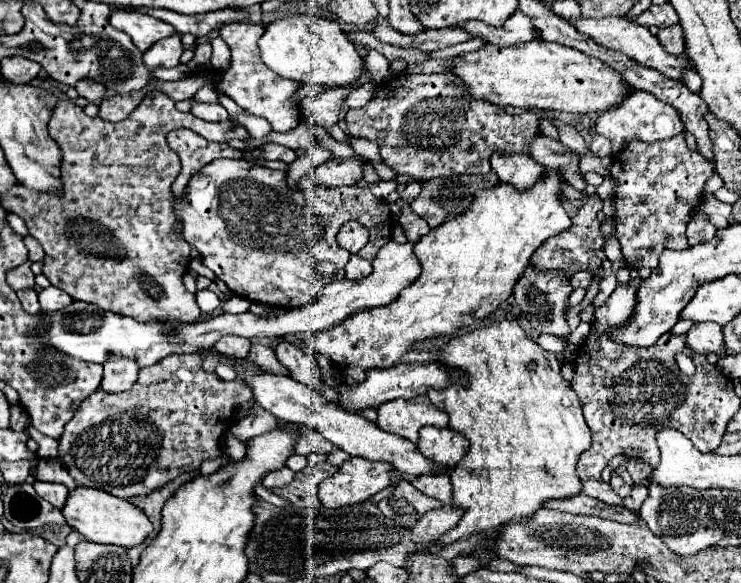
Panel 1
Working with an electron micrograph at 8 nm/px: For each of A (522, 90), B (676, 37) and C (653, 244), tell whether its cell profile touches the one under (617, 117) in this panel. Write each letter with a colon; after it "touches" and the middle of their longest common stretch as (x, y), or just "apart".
A: touches (616, 105)
B: apart
C: touches (647, 142)

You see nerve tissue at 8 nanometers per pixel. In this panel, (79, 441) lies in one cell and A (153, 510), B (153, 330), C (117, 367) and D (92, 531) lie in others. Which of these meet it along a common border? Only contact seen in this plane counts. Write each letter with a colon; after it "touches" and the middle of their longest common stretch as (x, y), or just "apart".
A: touches (142, 495)
B: touches (169, 356)
C: touches (124, 390)
D: touches (105, 491)

